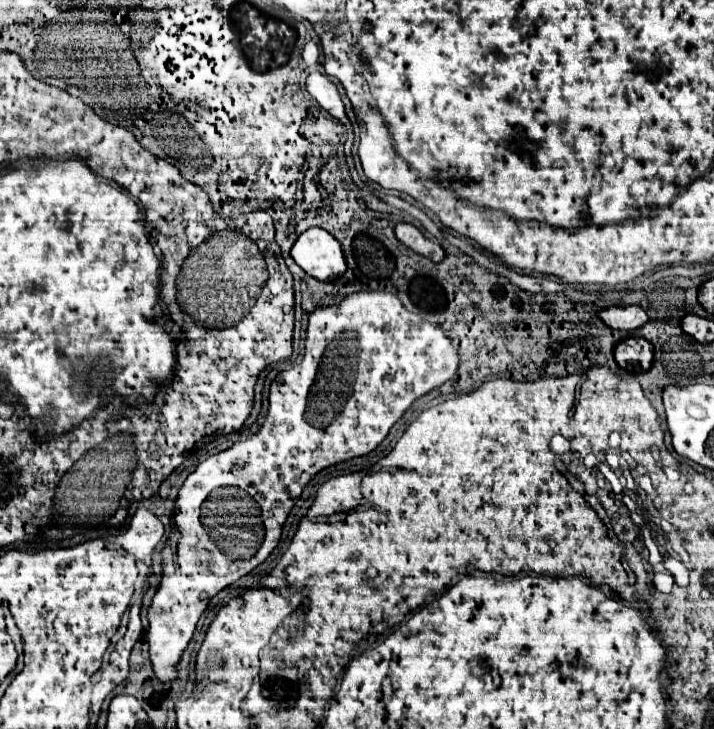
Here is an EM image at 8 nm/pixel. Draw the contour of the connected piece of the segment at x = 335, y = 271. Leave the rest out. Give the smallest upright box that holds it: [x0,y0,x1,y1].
[291,227,347,281]

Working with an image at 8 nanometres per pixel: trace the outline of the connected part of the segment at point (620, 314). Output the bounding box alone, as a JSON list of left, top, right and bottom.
[599,305,649,331]

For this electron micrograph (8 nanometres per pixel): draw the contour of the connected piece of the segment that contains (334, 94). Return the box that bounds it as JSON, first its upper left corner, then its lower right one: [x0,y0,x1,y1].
[307,71,345,123]

